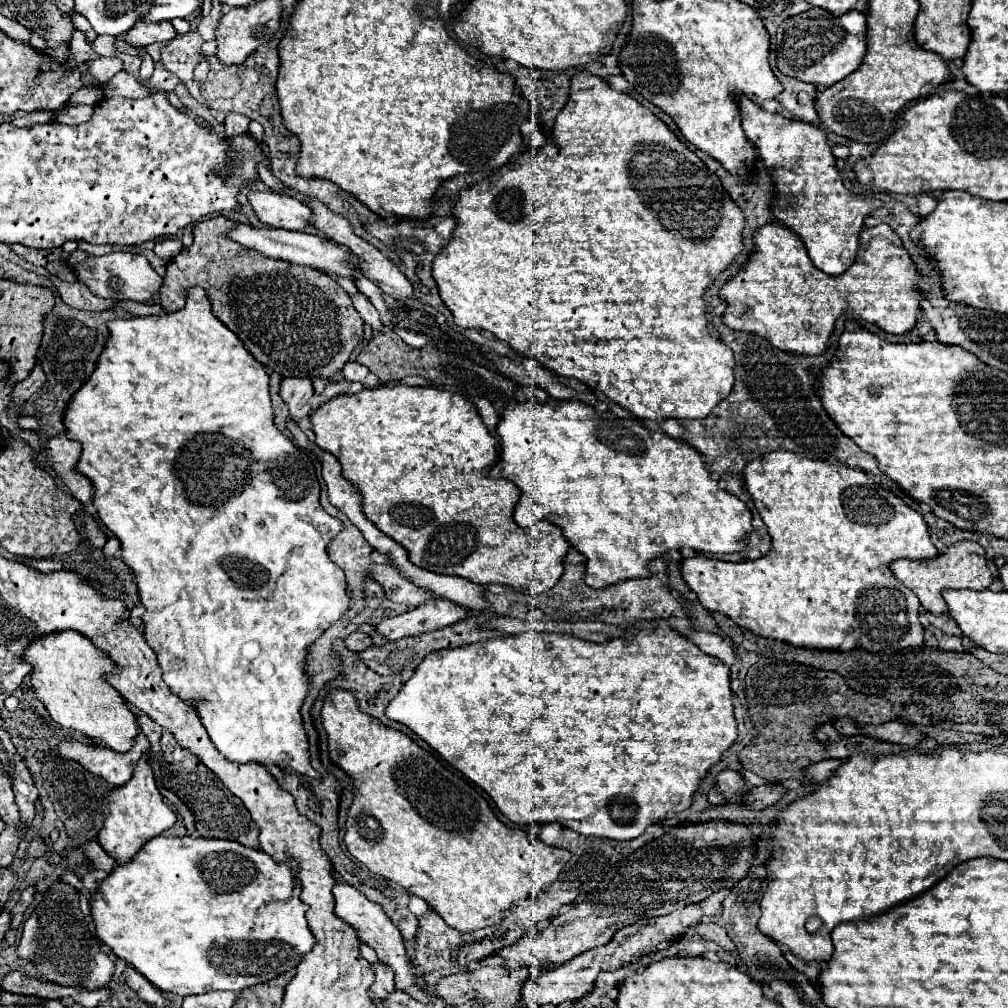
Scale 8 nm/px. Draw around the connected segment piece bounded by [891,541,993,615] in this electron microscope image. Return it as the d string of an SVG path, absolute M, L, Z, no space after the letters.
M957 541L945 549L945 553L939 553L935 559L925 559L925 561L913 561L913 559L897 559L891 563L893 575L907 585L921 601L921 605L933 613L933 615L943 615L945 613L945 601L941 599L943 589L975 589L983 591L991 585L993 577L987 567L985 551L979 543L975 541Z

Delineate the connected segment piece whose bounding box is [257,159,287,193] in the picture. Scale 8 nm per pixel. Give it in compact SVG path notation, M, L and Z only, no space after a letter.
M265 159L265 161L261 161L261 163L257 165L257 173L259 173L261 183L265 183L271 191L277 191L277 193L287 191L287 187L285 187L283 183L279 183L279 181L271 175L271 171L269 171L269 161L267 161L267 159Z

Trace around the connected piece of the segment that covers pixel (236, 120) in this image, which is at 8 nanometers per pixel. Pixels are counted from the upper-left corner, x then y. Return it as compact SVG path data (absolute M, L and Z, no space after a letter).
M229 113L225 117L225 135L227 137L235 137L235 135L243 135L249 127L249 117L239 115L239 113Z

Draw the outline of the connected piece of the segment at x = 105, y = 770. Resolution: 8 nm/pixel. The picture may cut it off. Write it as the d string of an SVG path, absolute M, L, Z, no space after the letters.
M137 733L133 747L127 753L117 753L107 747L99 745L85 745L77 741L61 741L59 743L59 755L69 761L77 761L83 765L89 773L105 779L111 785L125 785L129 781L133 767L139 759L139 755L149 753L151 745L143 733Z

